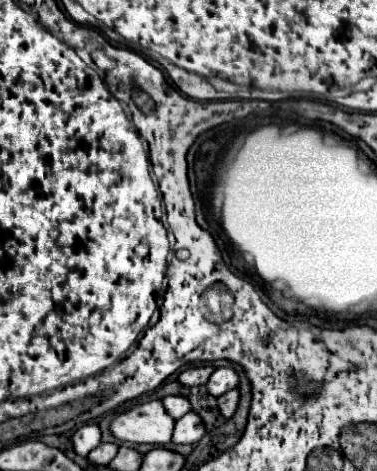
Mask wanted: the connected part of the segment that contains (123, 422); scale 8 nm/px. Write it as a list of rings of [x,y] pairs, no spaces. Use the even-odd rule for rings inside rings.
[[[161,400],[137,404],[111,422],[113,436],[131,444],[167,444],[173,430],[175,418],[169,416]]]

